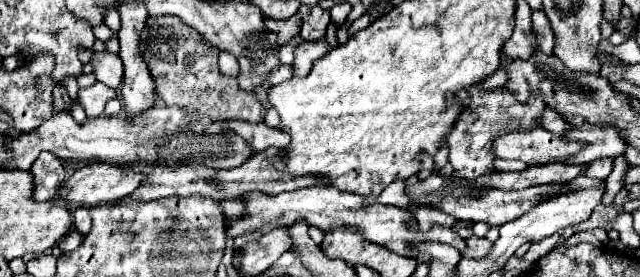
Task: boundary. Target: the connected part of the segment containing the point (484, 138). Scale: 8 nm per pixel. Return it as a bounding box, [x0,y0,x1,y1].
[447,86,545,180]

